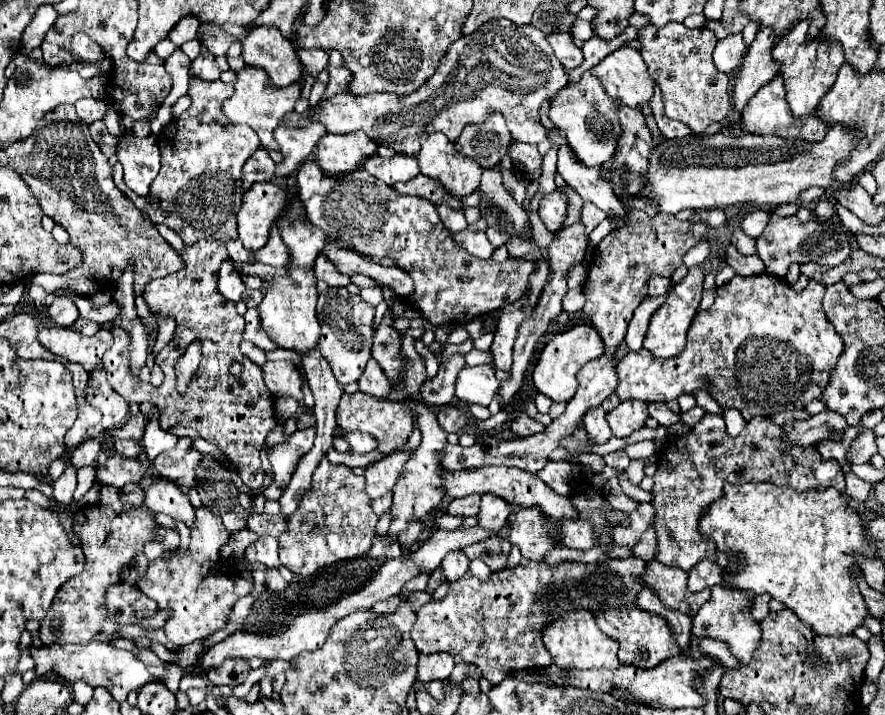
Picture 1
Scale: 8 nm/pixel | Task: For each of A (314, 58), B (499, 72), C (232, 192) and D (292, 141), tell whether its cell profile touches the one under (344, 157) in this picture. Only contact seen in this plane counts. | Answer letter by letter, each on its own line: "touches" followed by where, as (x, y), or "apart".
A: apart
B: touches (353, 132)
C: apart
D: touches (318, 141)

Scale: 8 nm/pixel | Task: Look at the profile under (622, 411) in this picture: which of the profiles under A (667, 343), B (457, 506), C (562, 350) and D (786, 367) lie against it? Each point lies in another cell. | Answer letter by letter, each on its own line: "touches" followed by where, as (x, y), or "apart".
A: apart
B: apart
C: apart
D: touches (636, 399)

